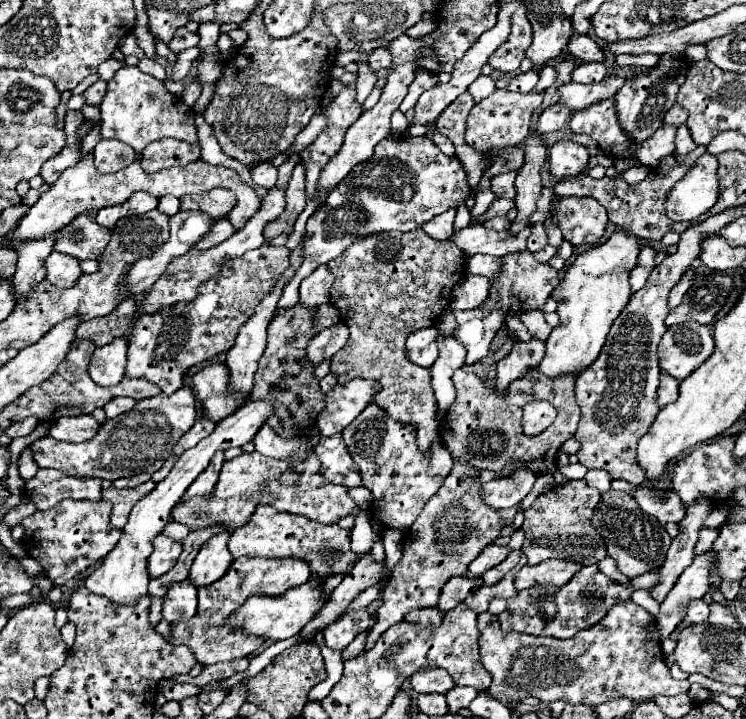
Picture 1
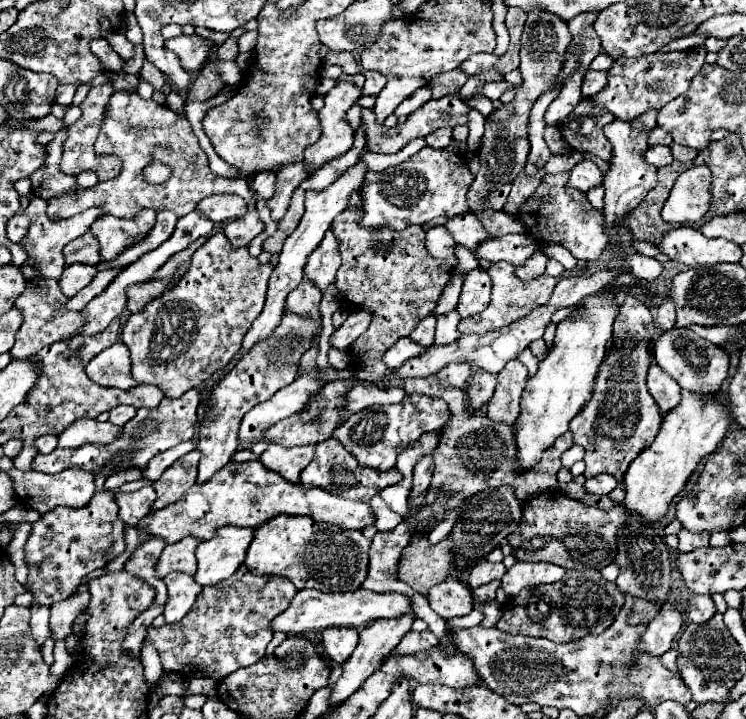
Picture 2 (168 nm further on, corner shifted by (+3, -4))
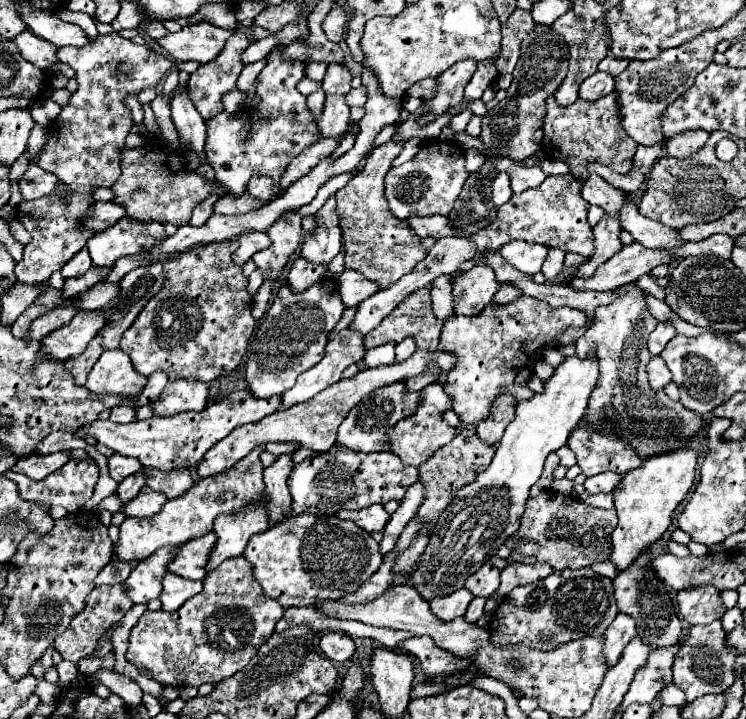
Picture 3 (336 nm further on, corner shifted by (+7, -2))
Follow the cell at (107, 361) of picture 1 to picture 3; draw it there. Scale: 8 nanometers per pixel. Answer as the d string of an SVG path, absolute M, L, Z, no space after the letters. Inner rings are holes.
M122 349L104 351L92 367L86 387L96 395L138 397L146 385L146 377L136 373L130 357Z

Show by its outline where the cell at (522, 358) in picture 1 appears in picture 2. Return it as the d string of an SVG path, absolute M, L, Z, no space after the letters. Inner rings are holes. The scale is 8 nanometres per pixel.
M520 361L508 363L498 373L498 383L494 395L488 403L488 417L500 423L514 423L520 415L520 397L524 383L528 379L528 369Z

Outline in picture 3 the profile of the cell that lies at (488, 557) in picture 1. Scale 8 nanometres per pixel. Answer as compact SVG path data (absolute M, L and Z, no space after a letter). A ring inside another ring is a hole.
M484 563L466 581L466 589L472 591L474 597L490 597L492 593L496 593L498 585L500 585L500 569L496 569L492 563Z

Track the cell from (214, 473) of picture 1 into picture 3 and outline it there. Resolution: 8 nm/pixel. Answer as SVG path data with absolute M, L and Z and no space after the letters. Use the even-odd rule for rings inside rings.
M322 277L302 293L294 293L288 283L282 285L274 297L272 307L266 311L264 319L258 321L250 341L254 351L246 363L250 391L256 397L268 399L292 389L298 375L314 367L324 357L328 333L336 327L344 311L346 305L340 299L336 277Z

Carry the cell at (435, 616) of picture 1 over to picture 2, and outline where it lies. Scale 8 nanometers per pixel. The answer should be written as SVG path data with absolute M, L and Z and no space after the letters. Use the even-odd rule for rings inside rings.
M430 629L420 631L420 633L418 631L408 631L402 637L402 641L396 645L396 651L400 655L408 655L408 653L418 653L418 651L428 651L428 647L432 647L436 643L438 643L438 639Z

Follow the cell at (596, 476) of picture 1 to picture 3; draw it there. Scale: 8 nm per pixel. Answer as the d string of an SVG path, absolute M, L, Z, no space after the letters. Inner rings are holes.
M600 473L594 477L588 477L584 487L588 493L614 493L622 481L622 475L618 473Z

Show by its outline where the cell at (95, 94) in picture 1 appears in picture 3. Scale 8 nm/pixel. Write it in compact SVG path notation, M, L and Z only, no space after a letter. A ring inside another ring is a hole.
M118 33L98 35L92 41L92 45L86 45L86 49L72 49L72 47L58 49L58 59L68 63L76 71L78 91L72 93L70 101L62 107L62 113L58 115L58 119L48 125L48 141L38 157L38 165L44 171L56 175L60 187L49 196L23 201L17 207L17 219L32 235L32 241L28 243L28 247L24 247L22 261L16 263L16 279L20 283L48 281L48 277L54 271L60 271L80 249L86 247L86 241L96 235L96 229L82 227L82 219L88 217L90 213L88 209L94 203L92 191L96 187L112 187L120 177L120 153L124 151L124 139L134 125L132 113L126 107L124 99L128 95L138 95L148 87L156 87L164 77L164 73L168 73L174 65L172 59L156 53L148 45L136 45L128 39L122 39Z

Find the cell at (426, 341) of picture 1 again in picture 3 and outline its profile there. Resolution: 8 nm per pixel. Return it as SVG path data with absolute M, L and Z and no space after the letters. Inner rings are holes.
M380 345L376 349L368 349L364 355L364 367L382 367L394 363L394 345Z

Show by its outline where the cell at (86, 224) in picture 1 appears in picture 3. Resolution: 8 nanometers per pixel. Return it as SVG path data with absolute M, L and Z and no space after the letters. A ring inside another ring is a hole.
M82 249L80 253L76 253L76 257L72 257L72 261L68 261L68 265L64 265L64 269L60 269L60 273L64 279L72 279L72 277L84 275L90 267L92 267L92 261L88 257L88 249Z

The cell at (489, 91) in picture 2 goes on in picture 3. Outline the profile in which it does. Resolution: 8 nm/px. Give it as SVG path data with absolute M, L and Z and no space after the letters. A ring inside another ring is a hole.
M478 61L476 63L476 73L472 75L470 83L464 89L464 99L474 101L480 99L482 93L498 79L498 69L494 61Z

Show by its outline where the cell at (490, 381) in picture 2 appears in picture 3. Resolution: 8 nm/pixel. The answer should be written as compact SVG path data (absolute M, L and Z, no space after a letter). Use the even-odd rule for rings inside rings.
M518 297L514 303L502 307L488 305L488 309L480 313L480 317L450 317L442 327L438 349L456 355L454 369L448 373L444 387L452 397L452 411L464 425L478 425L490 415L494 399L502 393L512 395L516 403L532 399L534 391L528 387L528 381L534 375L534 365L544 359L544 351L554 347L554 343L560 339L560 333L564 333L570 326L582 327L586 321L588 317L582 311L568 306L552 309L550 305L544 305L534 297Z

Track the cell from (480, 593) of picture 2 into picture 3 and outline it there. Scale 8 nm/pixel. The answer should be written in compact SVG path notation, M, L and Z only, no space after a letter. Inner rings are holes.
M476 597L476 599L470 603L470 607L468 607L464 619L466 619L468 623L476 623L476 621L484 615L484 603L486 603L484 597Z

